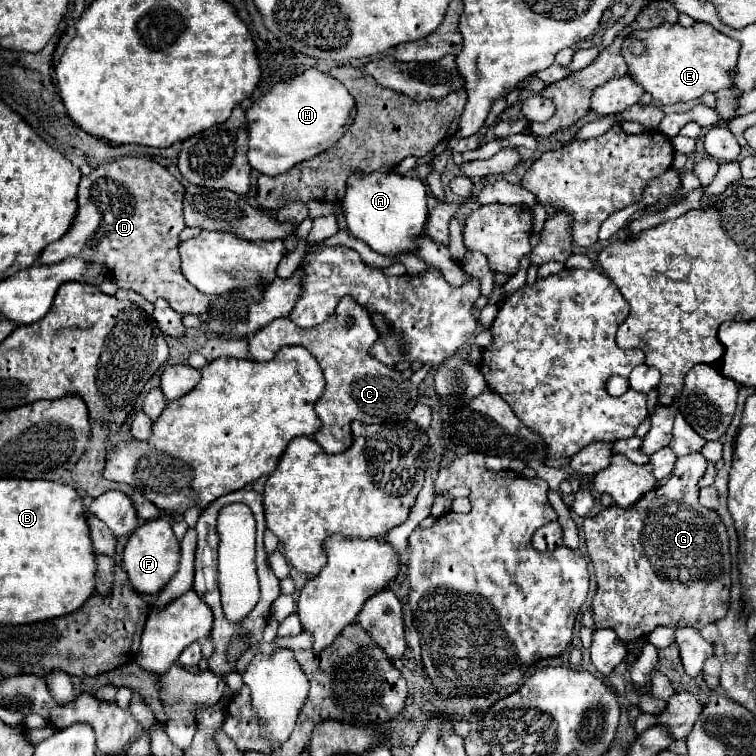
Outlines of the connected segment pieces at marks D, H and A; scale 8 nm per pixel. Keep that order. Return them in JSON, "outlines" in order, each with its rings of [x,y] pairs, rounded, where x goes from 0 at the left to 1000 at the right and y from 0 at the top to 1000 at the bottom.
{"outlines":[[[[159,209],[146,217],[135,217],[122,230],[108,233],[106,246],[103,246],[103,278],[95,291],[95,299],[90,307],[61,325],[53,333],[53,349],[69,352],[77,349],[87,341],[108,341],[116,349],[132,349],[148,360],[151,370],[156,373],[159,381],[177,384],[188,389],[193,397],[206,399],[206,394],[220,394],[222,402],[243,415],[272,415],[278,394],[262,386],[238,360],[238,339],[233,333],[235,325],[235,310],[243,304],[243,288],[241,288],[241,259],[243,259],[243,246],[212,217],[193,212],[193,209]]],[[[410,90],[397,101],[368,108],[325,148],[328,156],[328,214],[336,225],[352,233],[381,228],[405,206],[418,206],[460,172],[471,153],[471,140],[463,122],[439,101]]],[[[466,228],[460,233],[452,275],[460,304],[471,315],[481,317],[492,331],[503,336],[526,339],[532,333],[545,333],[550,328],[545,315],[556,312],[561,304],[561,291],[566,286],[563,246],[556,235],[532,233],[526,228]]]]}

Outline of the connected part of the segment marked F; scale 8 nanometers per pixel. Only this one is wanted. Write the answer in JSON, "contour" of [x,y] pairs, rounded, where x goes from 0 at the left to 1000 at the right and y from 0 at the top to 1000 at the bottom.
{"contour":[[[204,685],[183,696],[169,712],[161,730],[161,746],[169,759],[169,770],[183,786],[212,783],[228,765],[228,759],[235,754],[235,738],[238,738],[238,717],[228,704],[225,690],[217,685]]]}

